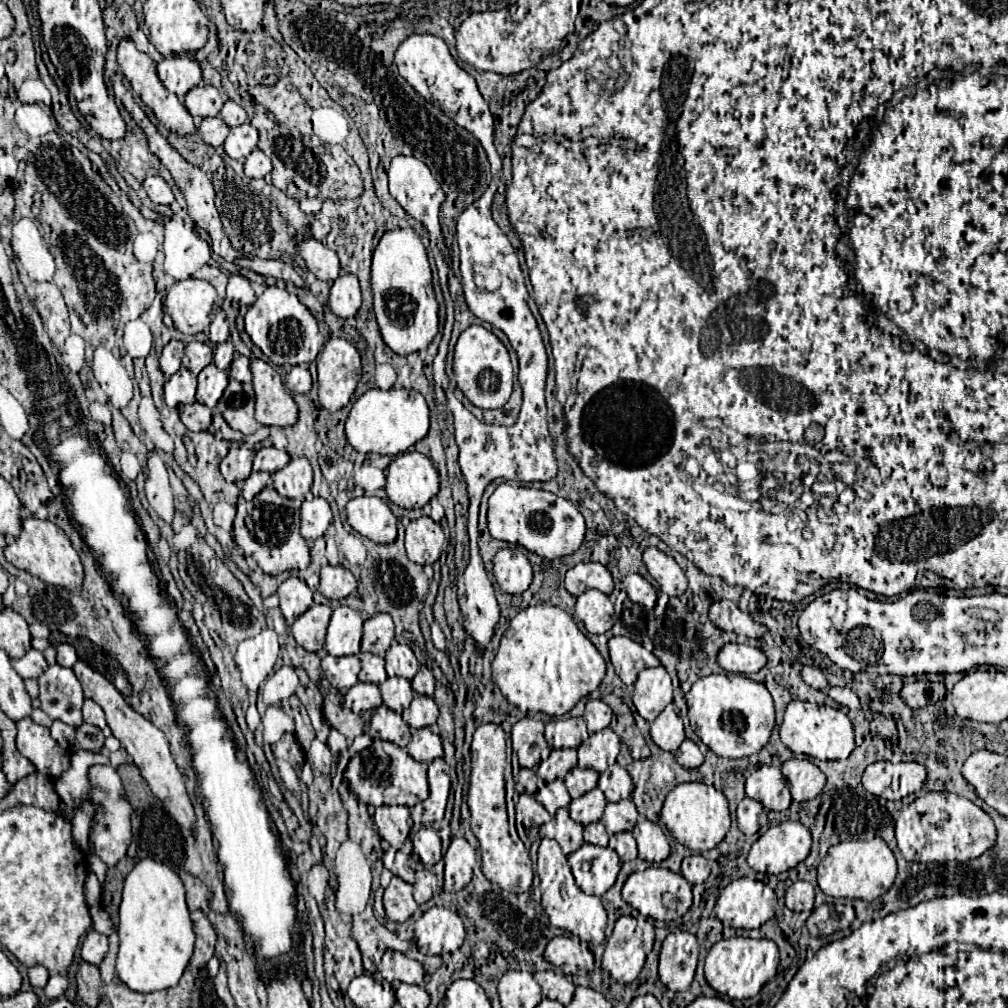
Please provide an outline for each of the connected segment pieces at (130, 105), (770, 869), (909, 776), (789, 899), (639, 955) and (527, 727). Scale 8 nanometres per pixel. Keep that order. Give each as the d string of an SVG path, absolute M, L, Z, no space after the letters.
M114 86L114 96L124 104L124 108L130 112L130 116L134 118L134 122L144 130L144 134L146 134L146 138L148 138L148 148L150 148L150 152L152 154L156 154L158 158L160 158L160 162L168 168L168 172L172 174L172 178L174 178L174 182L176 182L176 186L182 190L182 194L184 194L184 200L186 200L186 206L188 206L188 214L190 214L190 218L198 224L198 226L202 226L208 234L210 234L210 240L212 240L212 250L218 254L218 256L222 256L226 262L236 262L238 258L242 258L242 254L240 252L236 252L234 248L232 248L232 244L230 244L230 240L228 240L228 236L224 234L224 230L222 230L222 224L220 224L220 214L218 210L216 210L216 206L214 206L214 188L212 188L212 182L210 182L210 178L200 170L200 168L196 168L196 166L192 166L192 164L188 164L162 136L160 136L160 132L156 130L156 126L148 120L148 116L144 114L144 110L134 102L134 98L132 98L132 92L130 90L126 90L124 86Z
M800 822L768 828L750 848L748 866L762 874L780 874L800 864L812 846L812 834Z
M874 762L862 774L862 786L880 798L902 800L904 796L922 790L926 768L918 762Z
M794 882L786 890L786 906L794 912L810 912L814 908L814 886L810 882Z
M620 916L606 942L602 970L608 970L614 982L630 984L640 974L654 941L654 926L646 917Z
M536 718L516 722L512 726L512 750L516 752L522 768L538 766L552 750L544 740L544 722Z

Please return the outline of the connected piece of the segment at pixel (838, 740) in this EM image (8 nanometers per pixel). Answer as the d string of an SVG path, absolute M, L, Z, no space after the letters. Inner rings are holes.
M794 700L788 704L780 726L780 740L796 754L806 754L816 760L846 760L854 750L854 728L850 718L832 706L820 706Z

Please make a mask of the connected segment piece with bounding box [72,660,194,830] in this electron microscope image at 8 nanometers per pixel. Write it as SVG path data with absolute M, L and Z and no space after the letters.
M78 660L74 664L74 674L76 678L80 680L82 688L84 688L84 696L86 698L92 698L106 714L106 722L112 730L112 734L120 740L120 744L126 748L126 752L132 756L134 764L140 768L140 774L142 778L148 782L150 790L154 796L158 796L166 810L170 812L170 816L184 828L188 830L194 830L194 808L190 804L190 798L186 794L186 788L184 788L184 780L182 780L182 774L178 772L172 756L170 756L170 750L168 750L168 740L166 736L150 722L146 720L142 714L138 714L130 704L126 704L124 696L114 688L114 684L110 680L106 680L100 672L94 672L90 666L86 666L82 660Z

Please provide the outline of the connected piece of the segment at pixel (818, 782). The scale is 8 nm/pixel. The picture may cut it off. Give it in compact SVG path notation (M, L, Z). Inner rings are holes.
M796 758L786 760L782 764L782 774L788 780L792 800L796 802L814 800L826 784L826 776L810 760L796 760Z

